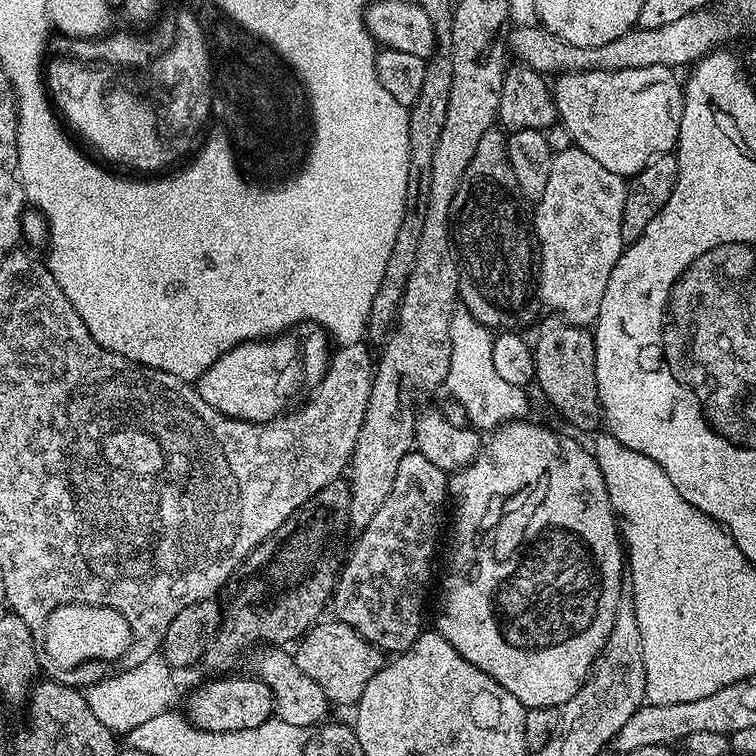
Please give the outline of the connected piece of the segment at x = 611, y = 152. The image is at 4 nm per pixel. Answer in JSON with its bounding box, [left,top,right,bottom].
[554,66,684,178]

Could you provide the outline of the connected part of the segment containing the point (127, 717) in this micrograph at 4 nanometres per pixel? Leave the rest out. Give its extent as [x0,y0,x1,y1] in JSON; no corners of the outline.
[84,654,176,734]

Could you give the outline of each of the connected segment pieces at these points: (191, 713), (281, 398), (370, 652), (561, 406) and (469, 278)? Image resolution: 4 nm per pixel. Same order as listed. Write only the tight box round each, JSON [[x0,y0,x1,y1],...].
[[186,674,274,732],[194,322,330,424],[294,619,386,706],[534,318,602,428],[452,127,540,330]]

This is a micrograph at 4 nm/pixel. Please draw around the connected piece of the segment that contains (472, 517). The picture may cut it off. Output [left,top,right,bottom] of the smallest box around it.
[435,418,626,709]

